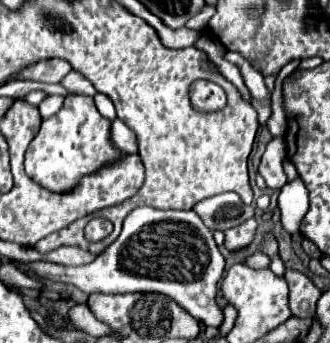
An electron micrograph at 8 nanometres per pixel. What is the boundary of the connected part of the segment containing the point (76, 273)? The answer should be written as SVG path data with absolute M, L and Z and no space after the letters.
M135 208L123 224L121 236L103 250L91 264L61 266L49 262L27 264L39 278L73 284L85 294L125 294L125 292L159 292L173 298L193 318L205 326L223 324L223 308L217 304L219 282L225 270L213 232L193 210L155 210Z

